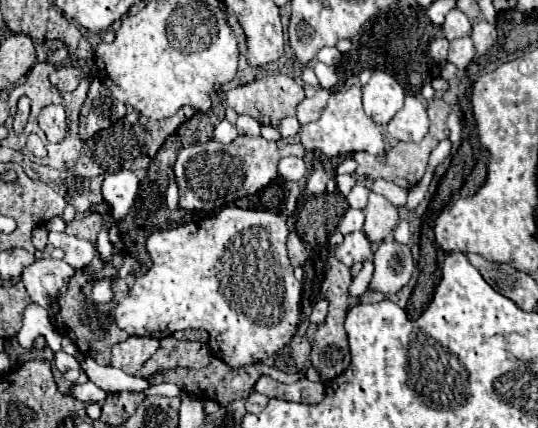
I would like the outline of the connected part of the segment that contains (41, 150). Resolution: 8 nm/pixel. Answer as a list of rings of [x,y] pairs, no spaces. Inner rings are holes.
[[[30,134],[27,138],[26,147],[37,157],[46,155],[46,149],[42,145],[41,139],[36,134]]]

